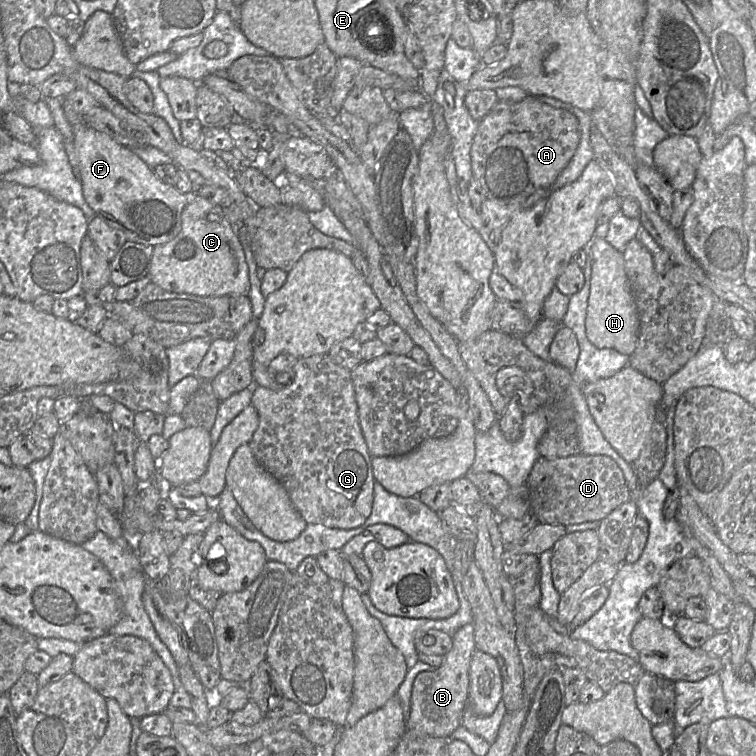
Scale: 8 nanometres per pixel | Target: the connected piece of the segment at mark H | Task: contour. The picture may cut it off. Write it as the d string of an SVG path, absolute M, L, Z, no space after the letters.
M593 237L589 256L591 277L585 319L587 338L599 349L610 348L621 354L631 355L638 343L640 321L625 272L623 253L615 249L605 238Z

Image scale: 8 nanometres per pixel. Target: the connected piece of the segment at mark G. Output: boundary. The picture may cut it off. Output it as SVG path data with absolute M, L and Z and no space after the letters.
M315 354L298 358L292 369L292 374L288 371L283 371L282 374L292 376L289 376L282 389L271 390L263 386L256 386L252 395L251 404L255 407L259 416L258 427L249 442L255 458L285 487L294 507L308 524L322 524L328 528L339 529L360 527L365 523L372 512L375 478L371 462L372 456L368 451L359 423L358 405L351 379L351 370L335 363L328 354Z

